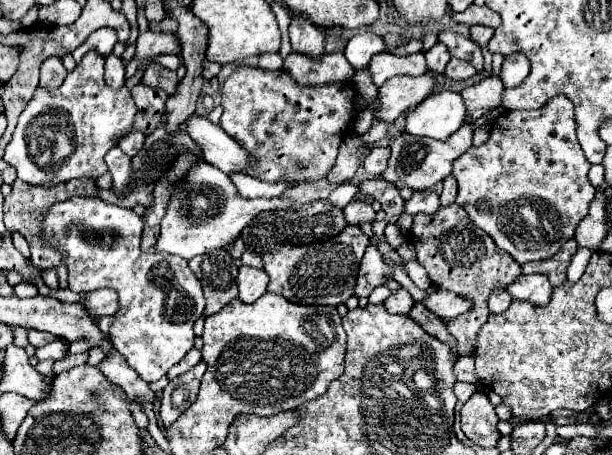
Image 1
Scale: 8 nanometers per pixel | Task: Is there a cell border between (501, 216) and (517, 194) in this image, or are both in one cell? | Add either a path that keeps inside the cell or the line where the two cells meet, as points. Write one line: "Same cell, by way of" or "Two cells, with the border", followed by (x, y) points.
Same cell, by way of (497, 202)

